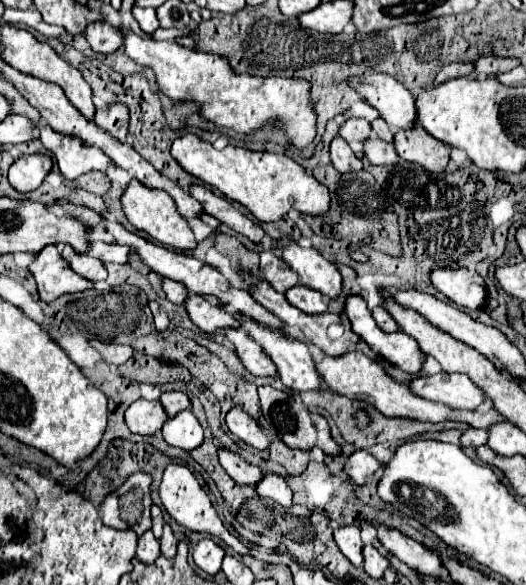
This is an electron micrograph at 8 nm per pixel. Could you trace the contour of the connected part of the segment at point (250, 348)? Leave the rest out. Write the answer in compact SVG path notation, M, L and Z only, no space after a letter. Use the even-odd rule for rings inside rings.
M228 328L226 338L236 346L236 352L244 362L244 366L248 368L248 372L252 372L254 376L276 378L278 374L276 366L270 362L270 358L266 358L266 354L262 354L262 346L258 346L254 338L246 338L246 334L242 334L242 328L236 328L236 330Z

